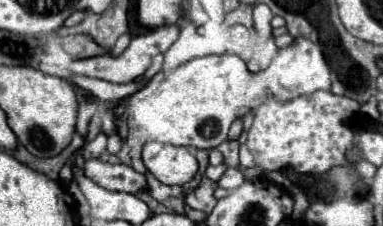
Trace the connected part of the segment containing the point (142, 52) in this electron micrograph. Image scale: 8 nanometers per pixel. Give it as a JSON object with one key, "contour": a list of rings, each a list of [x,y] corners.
{"contour":[[[177,25],[159,27],[159,29],[153,29],[149,33],[133,37],[129,47],[119,57],[111,57],[109,53],[103,53],[99,57],[89,57],[87,61],[71,61],[69,71],[79,73],[79,75],[87,75],[87,77],[99,77],[99,79],[105,79],[105,81],[111,81],[111,83],[129,83],[135,77],[143,75],[147,71],[147,67],[151,65],[151,57],[157,55],[157,53],[165,53],[177,37],[179,37],[179,27]]]}

